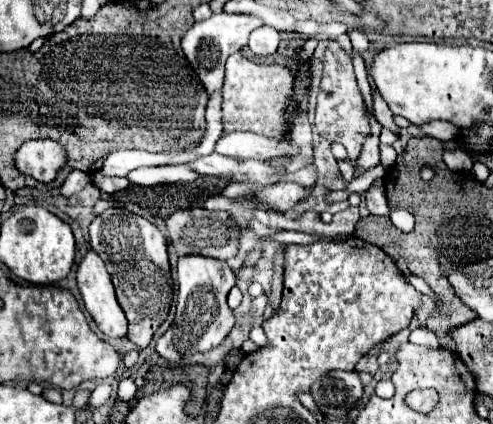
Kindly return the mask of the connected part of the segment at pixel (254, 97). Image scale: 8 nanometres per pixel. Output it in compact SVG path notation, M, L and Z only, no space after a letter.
M241 52L227 58L227 72L223 84L223 134L229 132L255 132L261 136L281 136L287 132L287 120L283 118L287 100L293 88L293 72L281 64L255 64Z

